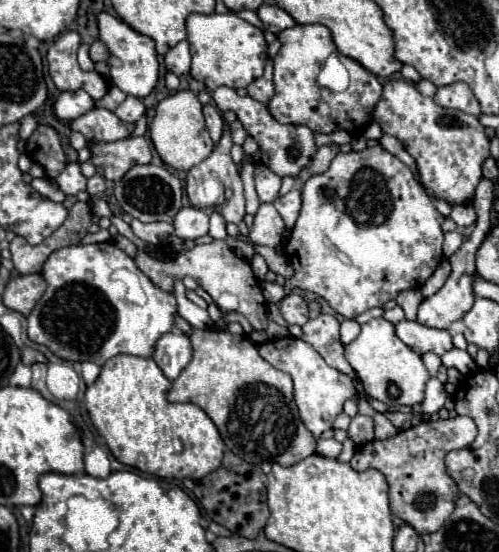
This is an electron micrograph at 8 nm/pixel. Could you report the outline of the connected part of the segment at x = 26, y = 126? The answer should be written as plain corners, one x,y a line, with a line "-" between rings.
33,115
25,117
25,119
21,121
21,131
19,131
21,139
23,139
23,141
27,141
35,129
37,129
37,121
35,121
35,117
33,117

